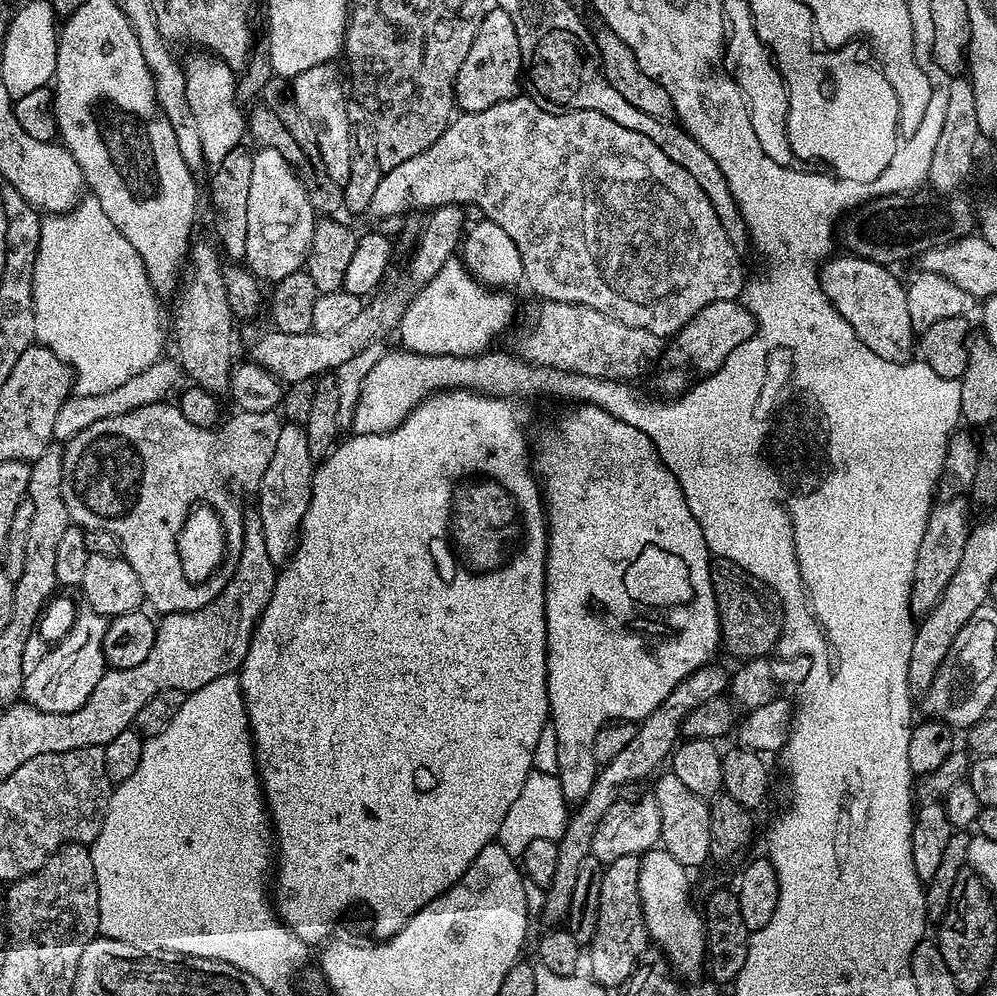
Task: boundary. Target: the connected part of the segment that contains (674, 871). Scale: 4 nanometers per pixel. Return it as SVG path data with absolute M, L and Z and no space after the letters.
M657 846L640 857L638 890L646 918L646 930L651 943L655 947L657 944L665 952L661 953L681 977L698 975L706 964L704 917L701 909L692 905L688 876L689 869L683 868L663 847Z

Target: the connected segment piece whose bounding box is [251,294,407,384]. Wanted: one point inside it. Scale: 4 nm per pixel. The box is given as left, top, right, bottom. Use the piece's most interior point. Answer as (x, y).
(292, 357)

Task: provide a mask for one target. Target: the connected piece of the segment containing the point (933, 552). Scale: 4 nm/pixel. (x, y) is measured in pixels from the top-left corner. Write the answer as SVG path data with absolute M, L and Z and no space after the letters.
M952 494L949 500L937 499L928 512L926 530L922 534L922 542L918 542L918 558L914 562L914 582L912 583L912 611L916 614L927 614L942 598L942 590L950 586L950 578L954 578L954 570L958 570L958 561L962 558L962 550L966 550L966 538L970 531L970 519L968 520L969 501L963 500L963 495Z

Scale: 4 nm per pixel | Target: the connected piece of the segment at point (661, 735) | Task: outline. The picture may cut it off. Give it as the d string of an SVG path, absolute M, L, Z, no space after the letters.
M709 662L682 682L678 682L678 686L674 686L674 690L670 690L670 694L662 698L659 706L636 724L636 733L634 738L630 738L629 745L597 771L594 786L590 786L590 794L586 794L586 798L575 805L574 811L569 815L566 830L558 841L558 867L554 874L554 882L550 882L546 889L545 896L548 897L540 908L540 916L548 926L560 926L567 921L574 886L578 886L578 870L582 866L582 858L592 855L594 830L598 822L602 822L606 810L610 810L610 806L614 806L621 799L620 788L626 787L627 784L636 784L648 775L651 777L661 767L659 764L663 760L665 763L677 747L682 736L680 727L686 714L690 714L690 710L702 706L710 698L718 698L728 692L729 669L726 670L716 663Z

